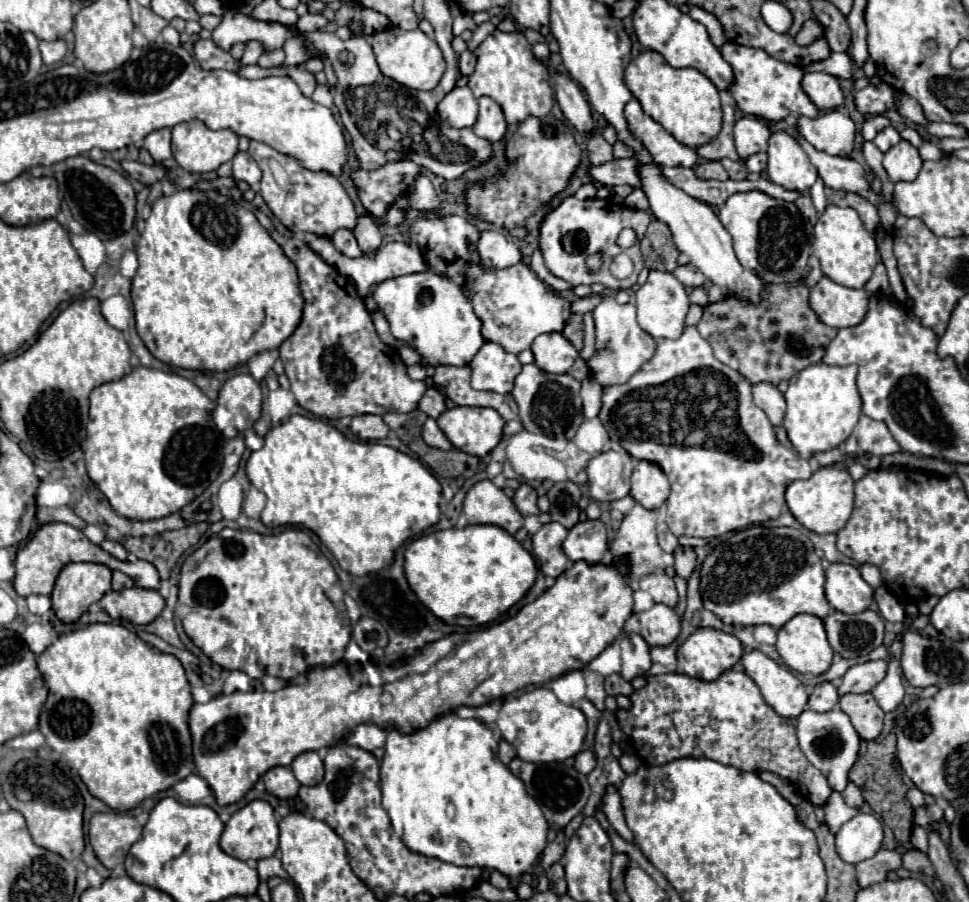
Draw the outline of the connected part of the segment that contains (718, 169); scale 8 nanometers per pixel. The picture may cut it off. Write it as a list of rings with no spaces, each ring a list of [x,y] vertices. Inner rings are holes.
[[[703,161],[695,167],[695,175],[701,179],[727,179],[727,173],[719,161]]]

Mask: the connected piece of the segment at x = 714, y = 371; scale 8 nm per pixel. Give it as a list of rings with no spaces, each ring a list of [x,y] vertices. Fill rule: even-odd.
[[[685,327],[683,335],[679,339],[675,339],[675,341],[671,341],[671,339],[659,341],[655,357],[649,359],[639,369],[639,373],[635,373],[625,385],[611,385],[609,389],[603,389],[603,407],[601,407],[599,419],[605,425],[605,429],[607,429],[607,433],[609,433],[613,443],[621,445],[635,459],[645,459],[645,461],[657,463],[665,471],[665,475],[667,475],[669,483],[671,483],[671,495],[666,501],[667,517],[665,517],[665,521],[667,521],[667,526],[671,529],[671,533],[677,535],[677,537],[687,535],[687,537],[711,539],[711,537],[725,535],[729,531],[741,531],[749,523],[763,523],[767,519],[777,519],[781,515],[781,509],[783,509],[783,495],[785,495],[787,485],[791,481],[795,481],[795,479],[809,479],[813,475],[809,461],[797,457],[791,449],[787,449],[777,439],[777,435],[773,431],[773,425],[769,423],[767,415],[761,409],[757,409],[757,405],[753,405],[751,383],[741,373],[737,373],[735,369],[731,369],[731,367],[723,365],[721,361],[717,361],[715,355],[713,355],[711,345],[699,335],[699,331],[695,327]]]

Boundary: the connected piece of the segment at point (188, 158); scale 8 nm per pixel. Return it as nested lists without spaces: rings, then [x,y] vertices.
[[[189,121],[189,123],[179,123],[173,127],[173,137],[171,137],[171,151],[173,159],[191,173],[209,173],[215,171],[219,165],[231,161],[237,153],[237,135],[229,129],[221,131],[211,131],[207,129],[201,121]]]

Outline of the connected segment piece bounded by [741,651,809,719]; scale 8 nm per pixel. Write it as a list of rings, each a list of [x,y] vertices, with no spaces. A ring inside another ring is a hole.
[[[761,651],[745,653],[741,659],[745,673],[757,683],[769,707],[781,717],[799,717],[807,705],[805,685],[785,667],[769,659]]]

